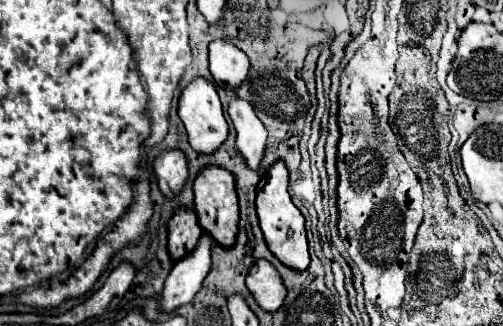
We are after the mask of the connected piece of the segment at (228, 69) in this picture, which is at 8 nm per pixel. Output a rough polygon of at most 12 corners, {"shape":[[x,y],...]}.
{"shape":[[231,43],[209,45],[209,71],[235,91],[247,79],[249,59]]}

